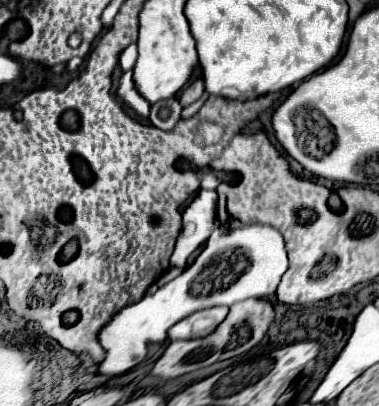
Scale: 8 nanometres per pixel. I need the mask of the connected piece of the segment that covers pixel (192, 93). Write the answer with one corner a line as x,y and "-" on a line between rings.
198,79
198,81
194,81
192,85
188,85
188,87
186,87
184,95
180,95
180,103
186,107
186,105
190,105
192,101
200,99
200,95
202,95
202,93
204,93
204,81
202,81
202,79

